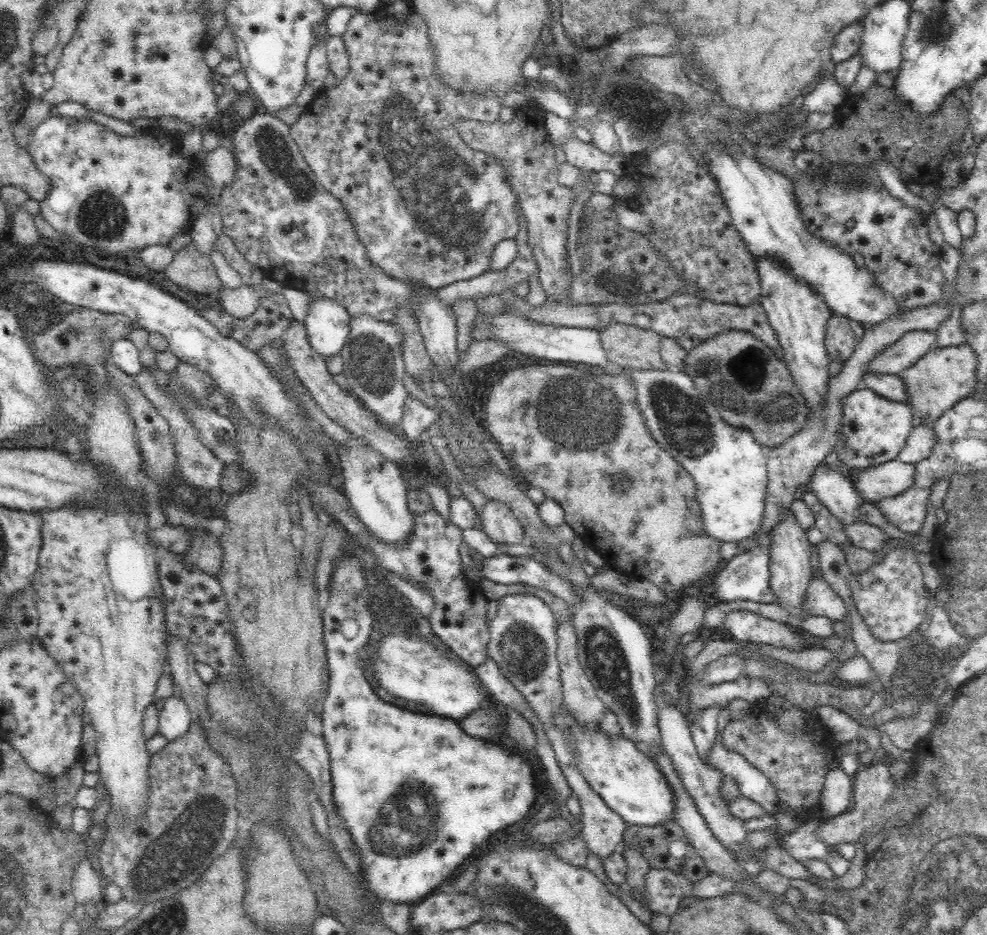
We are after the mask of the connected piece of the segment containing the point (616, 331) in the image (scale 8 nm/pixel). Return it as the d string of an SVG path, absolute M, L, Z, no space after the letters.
M622 323L608 324L608 326L599 331L599 339L609 362L620 368L636 370L664 370L668 368L661 357L661 337L659 333L652 329L643 329L636 325L625 325Z

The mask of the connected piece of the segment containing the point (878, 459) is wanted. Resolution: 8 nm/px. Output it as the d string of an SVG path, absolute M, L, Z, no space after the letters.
M861 386L844 400L843 446L838 460L845 470L879 465L897 458L913 429L912 406L904 402L888 400L875 390Z

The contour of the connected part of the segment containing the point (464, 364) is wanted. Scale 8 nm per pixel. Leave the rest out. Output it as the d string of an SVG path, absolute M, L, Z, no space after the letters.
M473 339L465 354L460 354L456 371L460 376L485 365L493 364L506 356L508 345L502 339Z

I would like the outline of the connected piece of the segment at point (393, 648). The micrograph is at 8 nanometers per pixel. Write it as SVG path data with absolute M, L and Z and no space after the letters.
M406 631L390 634L382 638L375 654L372 660L376 680L388 694L426 704L438 716L458 720L480 706L496 704L475 674L475 668L470 668L450 651L440 654L435 645L418 634L410 635Z

